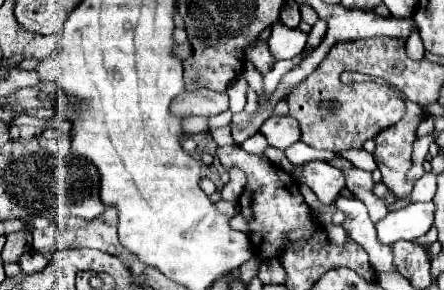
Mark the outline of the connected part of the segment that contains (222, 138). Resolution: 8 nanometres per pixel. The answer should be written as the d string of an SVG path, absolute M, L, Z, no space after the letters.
M219 127L219 129L211 129L211 137L213 141L223 147L223 145L235 145L231 139L231 129L229 127Z

